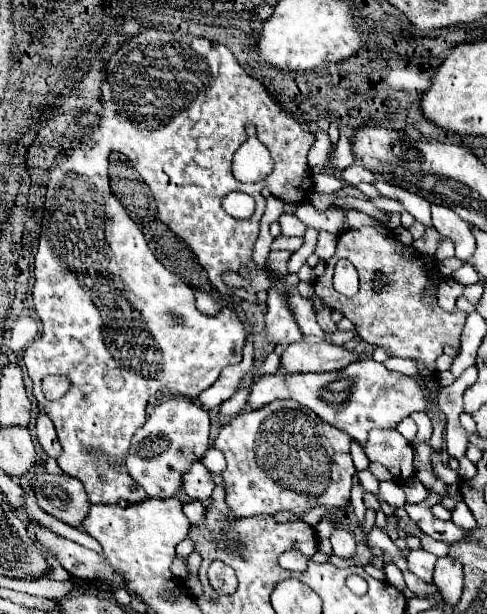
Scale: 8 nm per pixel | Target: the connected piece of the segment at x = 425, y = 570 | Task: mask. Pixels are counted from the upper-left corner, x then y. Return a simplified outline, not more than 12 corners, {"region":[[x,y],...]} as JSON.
{"region":[[415,549],[407,557],[409,571],[433,583],[433,553]]}

